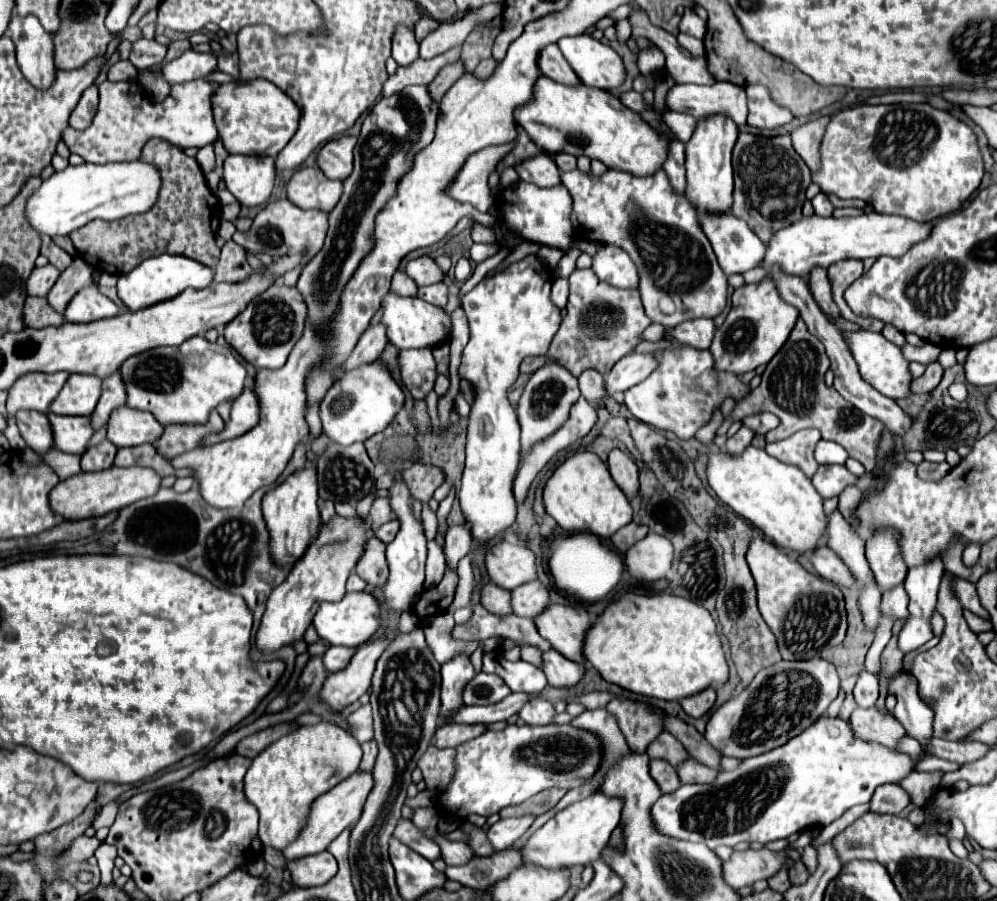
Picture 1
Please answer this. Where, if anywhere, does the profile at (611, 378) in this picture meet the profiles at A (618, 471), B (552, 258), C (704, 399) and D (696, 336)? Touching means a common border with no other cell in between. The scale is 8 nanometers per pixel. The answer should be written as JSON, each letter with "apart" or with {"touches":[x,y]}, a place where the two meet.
{"A":"apart","B":"apart","C":{"touches":[646,377]},"D":"apart"}

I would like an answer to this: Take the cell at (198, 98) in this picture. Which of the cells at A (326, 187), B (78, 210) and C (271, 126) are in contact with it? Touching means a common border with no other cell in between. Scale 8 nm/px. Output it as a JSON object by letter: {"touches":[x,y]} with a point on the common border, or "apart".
{"A":"apart","B":{"touches":[111,161]},"C":{"touches":[212,111]}}

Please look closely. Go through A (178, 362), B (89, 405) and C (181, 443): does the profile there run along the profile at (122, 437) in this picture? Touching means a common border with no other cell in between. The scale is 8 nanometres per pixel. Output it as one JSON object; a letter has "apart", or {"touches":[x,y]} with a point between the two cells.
{"A":{"touches":[146,411]},"B":"apart","C":{"touches":[159,436]}}

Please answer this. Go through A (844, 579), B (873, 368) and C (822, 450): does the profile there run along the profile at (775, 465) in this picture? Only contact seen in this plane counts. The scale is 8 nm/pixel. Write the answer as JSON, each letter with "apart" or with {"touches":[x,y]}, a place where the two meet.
{"A":{"touches":[815,548]},"B":"apart","C":"apart"}

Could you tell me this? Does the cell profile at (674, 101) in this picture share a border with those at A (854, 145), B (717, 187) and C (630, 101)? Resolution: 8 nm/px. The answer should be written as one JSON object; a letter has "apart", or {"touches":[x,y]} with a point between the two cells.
{"A":"apart","B":{"touches":[721,112]},"C":"apart"}

